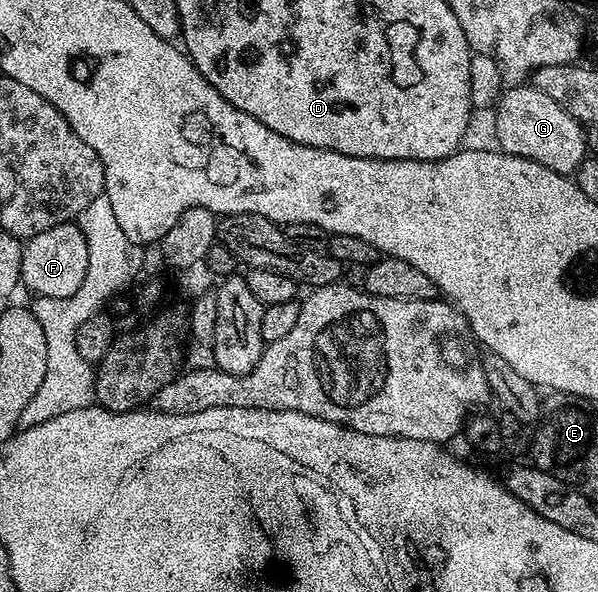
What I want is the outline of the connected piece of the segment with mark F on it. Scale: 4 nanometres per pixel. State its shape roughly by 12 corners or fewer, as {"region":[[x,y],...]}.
{"region":[[80,224],[28,238],[21,281],[37,297],[70,297],[87,275]]}

